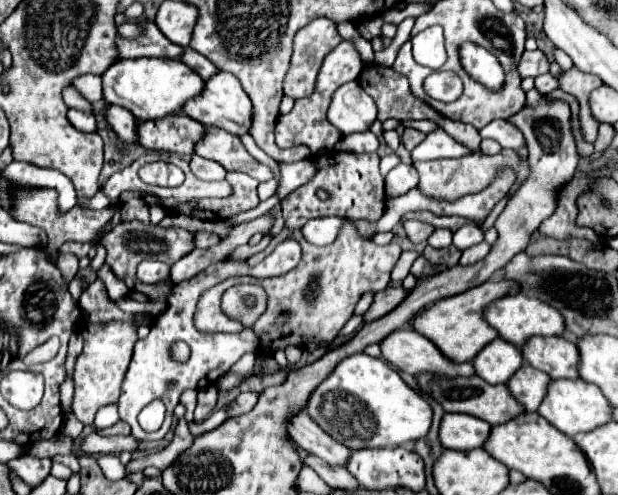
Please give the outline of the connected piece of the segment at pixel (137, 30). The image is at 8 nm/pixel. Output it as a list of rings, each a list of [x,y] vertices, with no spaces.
[[[126,22],[126,24],[122,24],[122,26],[118,28],[118,34],[124,36],[124,38],[128,38],[128,40],[138,38],[142,32],[144,32],[142,22]]]

